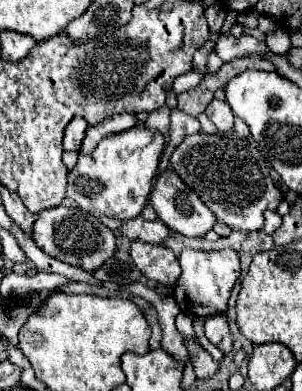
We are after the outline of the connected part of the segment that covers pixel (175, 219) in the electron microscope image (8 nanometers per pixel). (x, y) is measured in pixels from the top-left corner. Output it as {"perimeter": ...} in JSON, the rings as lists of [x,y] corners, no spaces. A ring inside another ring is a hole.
{"perimeter":[[[172,170],[162,172],[160,176],[156,176],[156,184],[152,188],[150,194],[152,206],[158,212],[158,218],[174,232],[186,236],[186,238],[200,238],[206,232],[212,230],[212,226],[216,224],[216,216],[214,212],[208,210],[206,204],[202,204],[202,200],[198,198],[198,194],[194,194],[194,190],[190,190],[180,178],[178,174],[174,174]]]}

